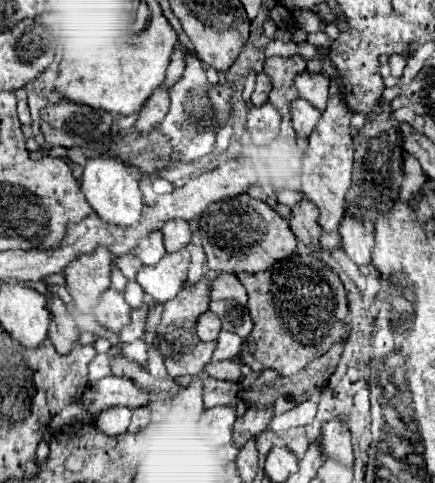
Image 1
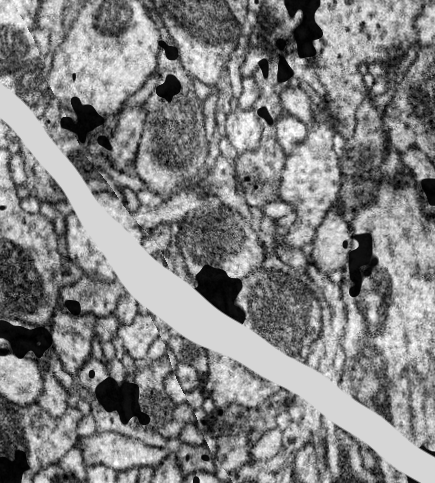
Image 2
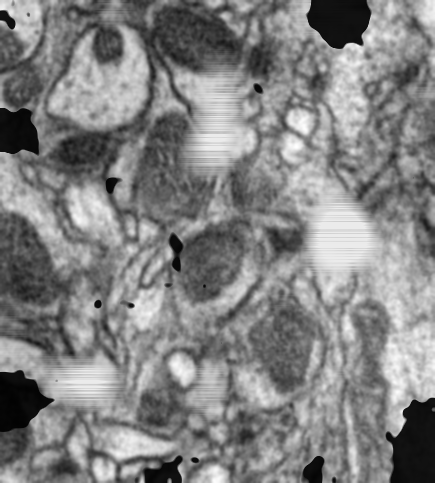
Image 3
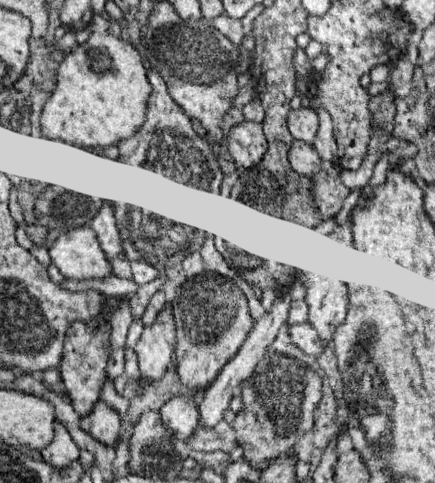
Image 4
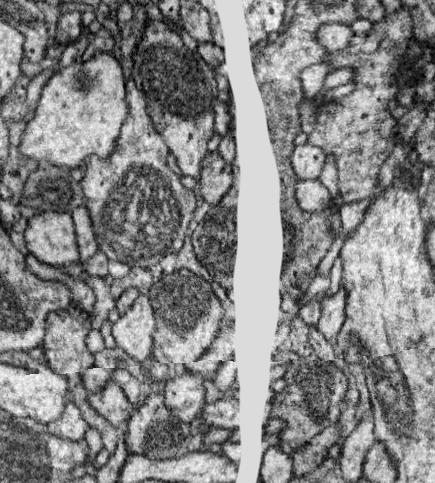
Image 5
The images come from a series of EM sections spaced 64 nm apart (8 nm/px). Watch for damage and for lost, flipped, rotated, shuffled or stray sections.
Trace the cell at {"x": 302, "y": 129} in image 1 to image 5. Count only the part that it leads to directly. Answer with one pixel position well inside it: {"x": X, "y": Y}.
{"x": 310, "y": 195}

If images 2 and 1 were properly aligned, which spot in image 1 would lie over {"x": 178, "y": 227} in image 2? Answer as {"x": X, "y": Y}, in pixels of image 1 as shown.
{"x": 197, "y": 221}

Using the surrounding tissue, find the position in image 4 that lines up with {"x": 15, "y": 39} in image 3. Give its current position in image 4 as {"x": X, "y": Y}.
{"x": 0, "y": 61}

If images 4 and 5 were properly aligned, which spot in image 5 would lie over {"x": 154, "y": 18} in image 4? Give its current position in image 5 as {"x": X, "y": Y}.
{"x": 140, "y": 34}

